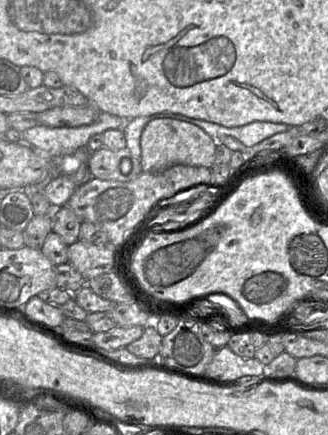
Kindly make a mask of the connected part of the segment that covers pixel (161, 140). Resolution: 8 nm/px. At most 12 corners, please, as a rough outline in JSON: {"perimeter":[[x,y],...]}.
{"perimeter":[[173,118],[141,134],[142,171],[215,165],[217,141]]}

